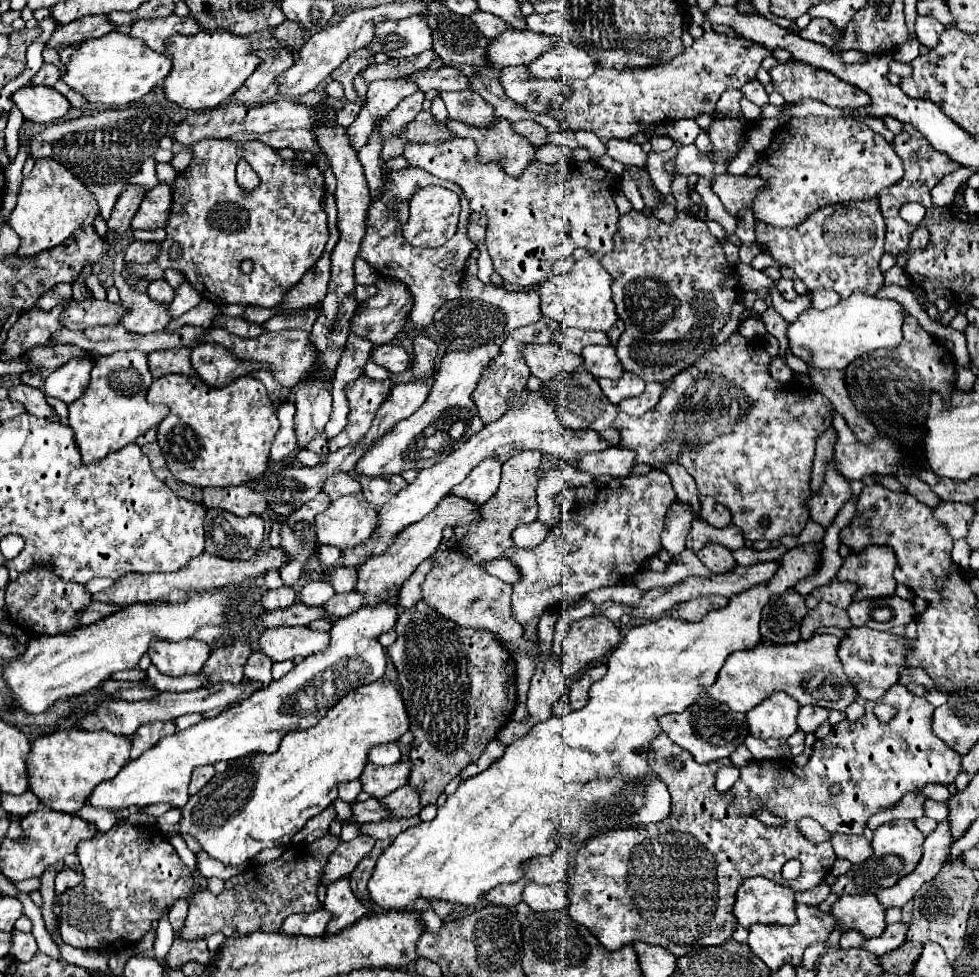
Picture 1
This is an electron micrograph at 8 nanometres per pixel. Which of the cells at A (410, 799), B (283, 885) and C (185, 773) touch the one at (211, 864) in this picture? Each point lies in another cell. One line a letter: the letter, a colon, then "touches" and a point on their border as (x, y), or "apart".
A: apart
B: touches (236, 874)
C: apart

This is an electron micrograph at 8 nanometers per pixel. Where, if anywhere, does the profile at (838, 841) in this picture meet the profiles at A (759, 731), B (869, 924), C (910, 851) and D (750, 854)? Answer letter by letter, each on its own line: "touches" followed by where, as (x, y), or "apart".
A: apart
B: apart
C: touches (866, 858)
D: touches (846, 833)

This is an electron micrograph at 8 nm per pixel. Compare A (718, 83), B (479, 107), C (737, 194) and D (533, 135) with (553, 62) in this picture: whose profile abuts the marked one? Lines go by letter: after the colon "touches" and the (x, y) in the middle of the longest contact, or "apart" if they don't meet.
A: touches (583, 78)
B: apart
C: apart
D: apart

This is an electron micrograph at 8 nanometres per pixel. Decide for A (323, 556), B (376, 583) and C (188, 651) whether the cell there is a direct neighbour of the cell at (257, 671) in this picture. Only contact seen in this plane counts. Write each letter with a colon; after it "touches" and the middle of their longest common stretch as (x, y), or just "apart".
A: apart
B: apart
C: apart

